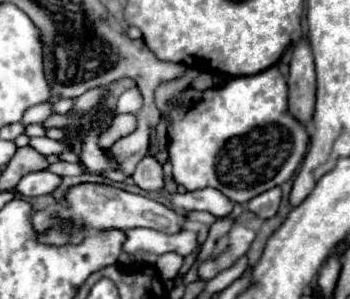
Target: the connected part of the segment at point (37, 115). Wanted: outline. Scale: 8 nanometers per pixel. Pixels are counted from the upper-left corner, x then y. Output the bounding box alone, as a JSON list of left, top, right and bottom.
[23,102,53,124]

